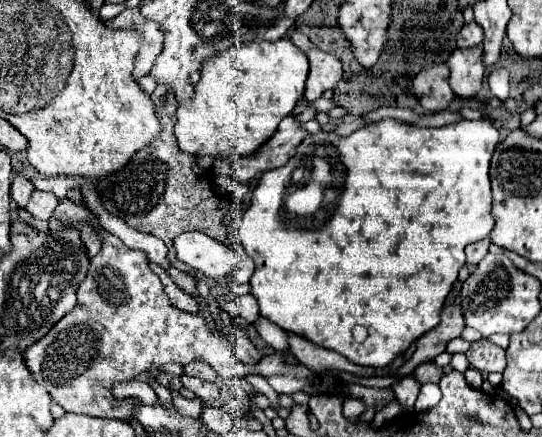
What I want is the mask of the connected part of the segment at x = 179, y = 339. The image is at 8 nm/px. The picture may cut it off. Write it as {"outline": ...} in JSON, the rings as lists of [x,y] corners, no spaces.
{"outline":[[[102,231],[104,245],[96,257],[90,259],[88,275],[78,289],[76,307],[58,321],[40,341],[30,345],[24,351],[26,365],[32,371],[34,379],[46,387],[52,399],[64,409],[72,413],[82,413],[90,417],[108,417],[108,419],[132,419],[135,407],[142,404],[137,398],[118,400],[111,393],[112,383],[124,383],[138,377],[152,365],[164,363],[180,363],[188,365],[194,359],[206,361],[222,379],[246,381],[246,365],[240,363],[228,345],[228,341],[216,337],[208,331],[202,315],[192,315],[176,309],[164,295],[164,287],[160,279],[152,273],[148,265],[148,257],[142,251],[128,249],[118,237]]]}

